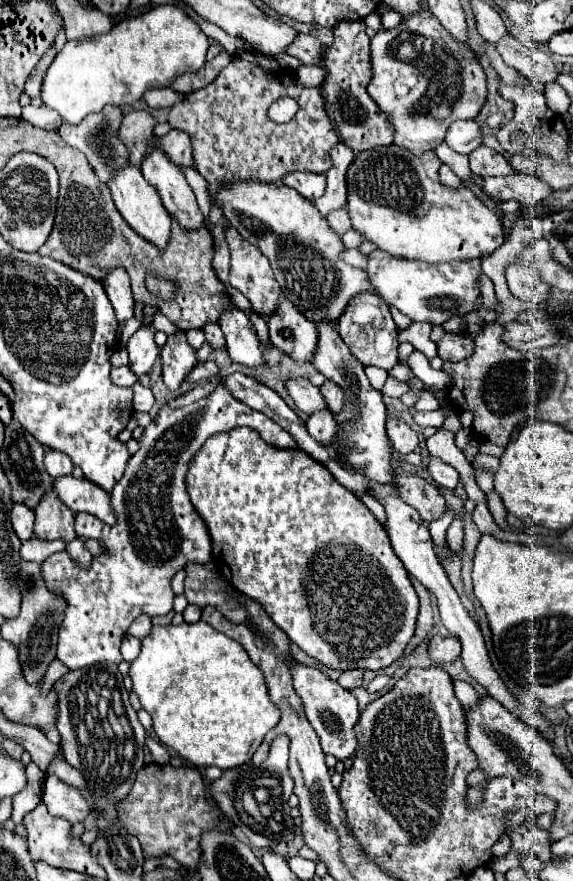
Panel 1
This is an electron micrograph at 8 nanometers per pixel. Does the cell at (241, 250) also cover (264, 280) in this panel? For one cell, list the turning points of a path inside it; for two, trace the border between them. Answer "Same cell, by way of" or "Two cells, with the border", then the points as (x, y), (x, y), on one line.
Same cell, by way of (250, 264)

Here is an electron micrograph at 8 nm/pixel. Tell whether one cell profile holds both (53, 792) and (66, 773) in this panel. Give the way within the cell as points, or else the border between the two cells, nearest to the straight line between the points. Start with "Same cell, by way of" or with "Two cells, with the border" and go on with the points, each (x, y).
Two cells, with the border (47, 775), (56, 775), (62, 782), (80, 790)

